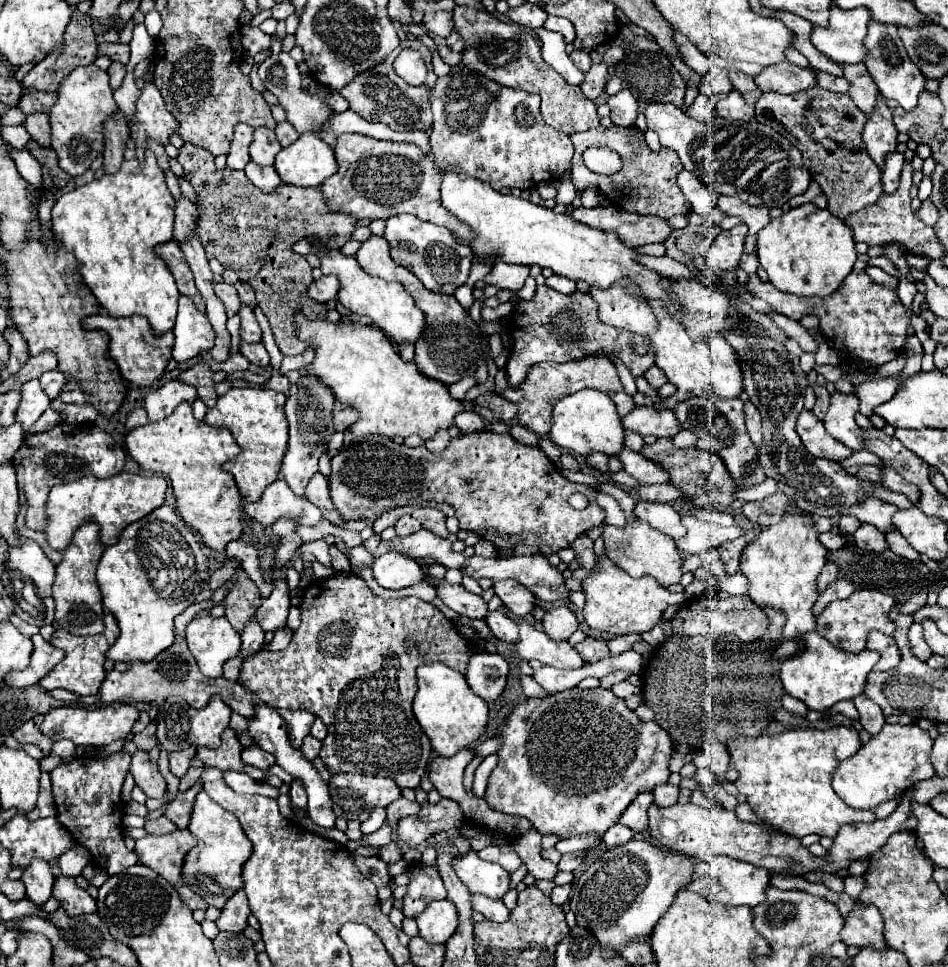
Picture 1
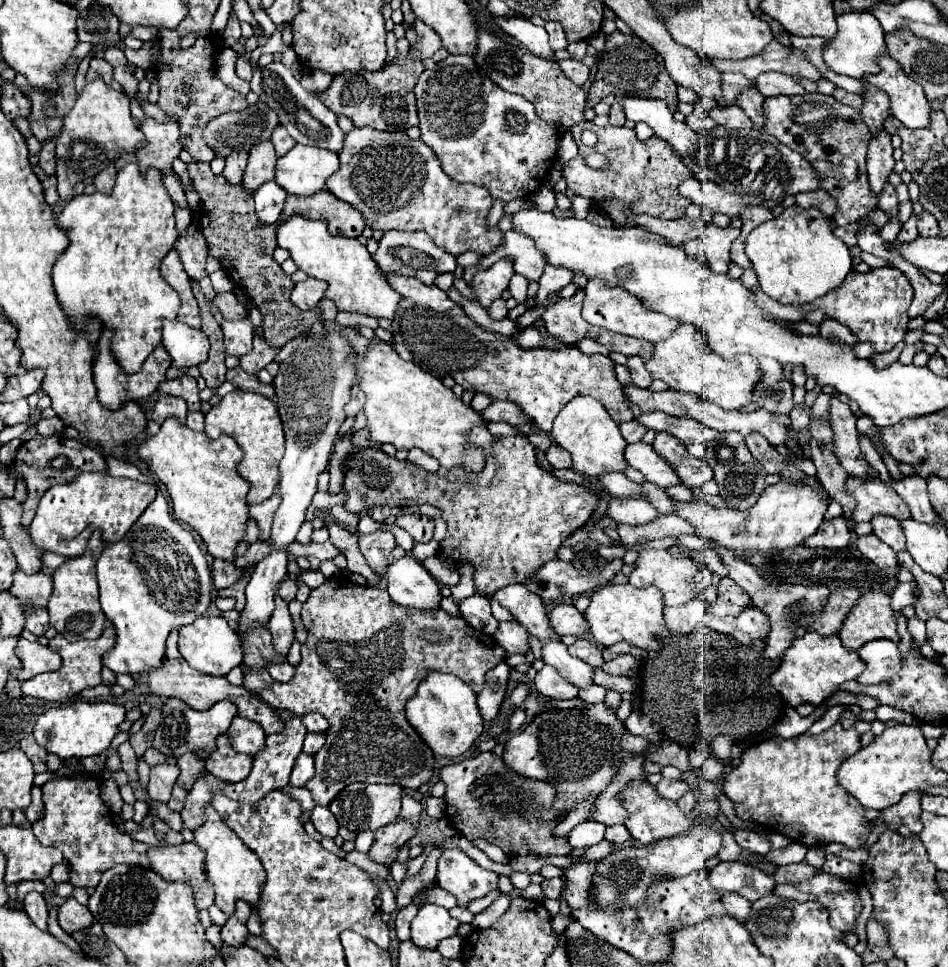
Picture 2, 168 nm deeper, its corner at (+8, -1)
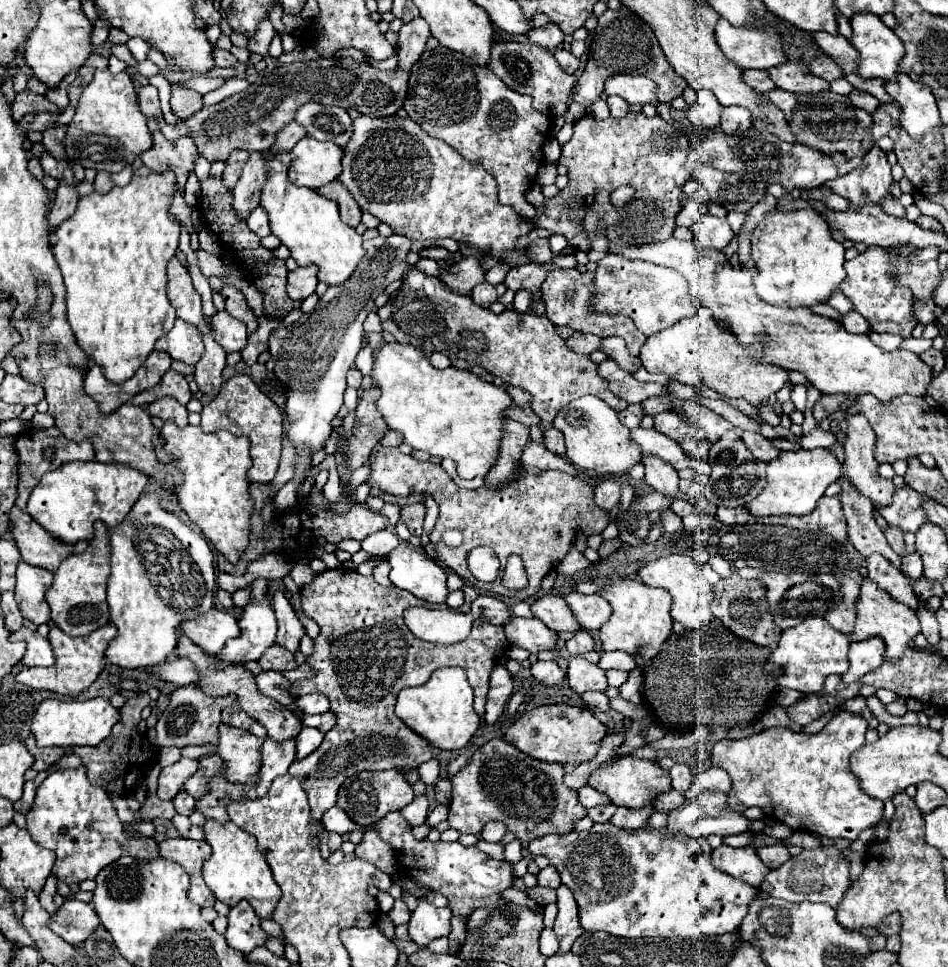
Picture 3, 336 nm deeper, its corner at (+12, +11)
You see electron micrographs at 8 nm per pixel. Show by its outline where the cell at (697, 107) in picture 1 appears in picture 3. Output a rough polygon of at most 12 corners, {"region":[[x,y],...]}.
{"region":[[698,91],[688,117],[698,129],[720,125],[722,107],[712,91]]}

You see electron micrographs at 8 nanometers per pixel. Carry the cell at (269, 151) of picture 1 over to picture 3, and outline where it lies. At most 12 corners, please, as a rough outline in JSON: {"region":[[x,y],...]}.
{"region":[[250,153],[234,187],[234,211],[246,221],[266,179],[262,153]]}

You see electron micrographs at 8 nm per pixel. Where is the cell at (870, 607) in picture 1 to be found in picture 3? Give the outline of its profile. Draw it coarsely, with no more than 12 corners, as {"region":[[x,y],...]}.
{"region":[[864,579],[852,641],[880,637],[900,663],[920,633],[916,613]]}

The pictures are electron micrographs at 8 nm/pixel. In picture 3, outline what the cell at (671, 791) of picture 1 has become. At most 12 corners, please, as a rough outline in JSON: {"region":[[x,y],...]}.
{"region":[[688,765],[670,769],[672,787],[688,793],[696,777]]}

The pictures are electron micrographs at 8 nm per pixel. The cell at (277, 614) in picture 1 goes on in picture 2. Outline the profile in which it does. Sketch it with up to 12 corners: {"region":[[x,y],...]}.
{"region":[[274,597],[276,609],[268,619],[272,645],[286,655],[294,641],[288,603]]}

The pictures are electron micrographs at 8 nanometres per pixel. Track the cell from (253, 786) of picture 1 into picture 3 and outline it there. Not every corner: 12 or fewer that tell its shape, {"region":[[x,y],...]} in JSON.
{"region":[[186,791],[174,799],[180,815],[190,815],[196,805],[194,797]]}

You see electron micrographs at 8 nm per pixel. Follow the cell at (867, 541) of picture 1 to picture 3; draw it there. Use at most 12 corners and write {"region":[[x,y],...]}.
{"region":[[878,553],[866,559],[870,581],[916,609],[902,571]]}

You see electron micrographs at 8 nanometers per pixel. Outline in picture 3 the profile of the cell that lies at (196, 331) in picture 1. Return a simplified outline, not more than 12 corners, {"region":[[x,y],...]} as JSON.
{"region":[[176,319],[156,351],[194,365],[204,353],[202,335]]}

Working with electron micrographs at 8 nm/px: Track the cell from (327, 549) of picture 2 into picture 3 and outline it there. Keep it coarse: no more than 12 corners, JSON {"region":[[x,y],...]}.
{"region":[[384,529],[362,541],[368,555],[390,555],[400,539]]}

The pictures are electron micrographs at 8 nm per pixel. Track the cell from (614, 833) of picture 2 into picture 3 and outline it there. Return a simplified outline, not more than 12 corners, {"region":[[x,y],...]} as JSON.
{"region":[[652,805],[642,809],[618,807],[610,819],[618,827],[640,829],[654,813]]}

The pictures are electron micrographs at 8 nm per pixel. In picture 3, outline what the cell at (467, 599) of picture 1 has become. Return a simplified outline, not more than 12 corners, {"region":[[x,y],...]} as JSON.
{"region":[[480,595],[472,603],[474,619],[506,625],[512,611],[500,597]]}

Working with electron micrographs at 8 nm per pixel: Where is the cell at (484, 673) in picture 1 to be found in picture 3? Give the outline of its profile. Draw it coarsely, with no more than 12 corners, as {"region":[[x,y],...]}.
{"region":[[496,665],[490,679],[486,723],[500,721],[514,683],[506,667]]}

